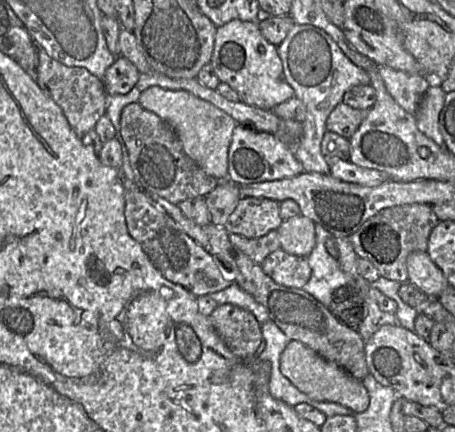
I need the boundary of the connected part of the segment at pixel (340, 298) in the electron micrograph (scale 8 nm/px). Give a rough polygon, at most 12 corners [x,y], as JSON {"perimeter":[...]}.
{"perimeter":[[341,286],[328,309],[357,330],[365,317],[360,288]]}

